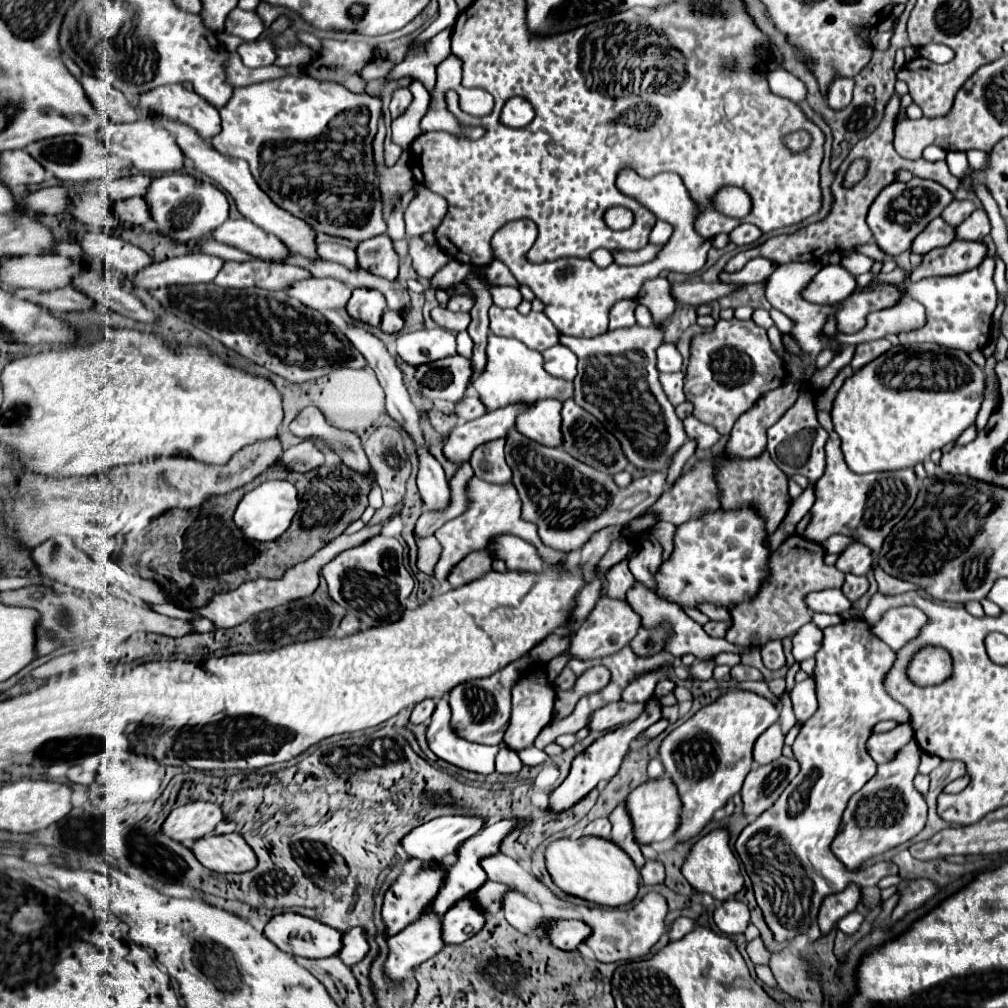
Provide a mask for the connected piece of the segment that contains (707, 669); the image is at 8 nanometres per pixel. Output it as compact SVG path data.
M708 661L708 663L696 663L694 667L690 667L690 673L692 673L696 679L704 681L704 679L710 679L710 677L712 677L714 667L716 667L714 661Z

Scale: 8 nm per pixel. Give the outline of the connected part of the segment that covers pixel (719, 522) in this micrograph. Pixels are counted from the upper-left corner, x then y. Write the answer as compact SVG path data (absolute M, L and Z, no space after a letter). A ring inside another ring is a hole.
M712 511L704 515L698 521L684 523L682 527L676 529L674 537L674 553L672 557L662 563L658 579L658 595L674 601L682 607L696 607L698 603L716 603L728 607L730 603L742 603L748 599L748 595L756 595L756 589L760 589L760 583L764 575L768 573L766 561L770 557L768 547L764 543L766 533L764 527L760 527L760 519L756 515L744 515L744 511L738 511L736 515L728 515L726 511Z

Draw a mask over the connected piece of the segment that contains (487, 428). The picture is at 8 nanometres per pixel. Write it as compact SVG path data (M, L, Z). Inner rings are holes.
M526 403L520 407L504 407L500 411L492 411L492 415L482 415L472 423L458 423L450 431L450 437L442 449L444 457L456 465L468 463L478 445L504 437L508 429L512 429L518 411L524 411L524 407Z

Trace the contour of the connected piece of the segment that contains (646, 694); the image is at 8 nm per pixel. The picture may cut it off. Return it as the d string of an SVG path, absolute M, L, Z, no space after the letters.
M658 669L654 673L648 673L636 681L632 681L624 691L622 691L622 699L630 701L630 703L646 703L656 687L658 677L666 677L670 669Z

